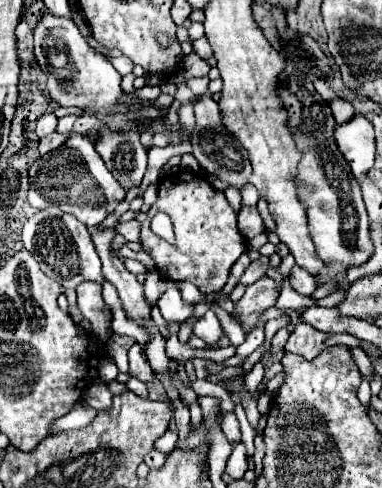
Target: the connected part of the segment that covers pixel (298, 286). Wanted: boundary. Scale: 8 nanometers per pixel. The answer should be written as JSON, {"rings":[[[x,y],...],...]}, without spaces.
{"rings":[[[299,266],[291,268],[291,276],[289,278],[291,278],[293,290],[297,290],[303,296],[311,296],[315,292],[315,288],[317,288],[317,280],[309,272],[299,268]]]}

